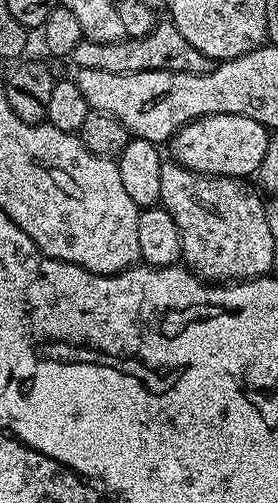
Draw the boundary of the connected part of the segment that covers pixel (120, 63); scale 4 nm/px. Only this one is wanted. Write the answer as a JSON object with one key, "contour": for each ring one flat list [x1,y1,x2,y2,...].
{"contour":[[164,22,164,24,158,25,157,28,150,29,145,36,136,36,133,40,128,39,129,38,121,38,114,42,106,42,103,44,99,38,84,38,70,55,70,60,76,63,75,67,77,69,110,70,110,74,130,74,131,72,149,72,150,70,166,70,167,72,210,72,214,67,213,61,208,60,206,54,200,54,198,50,194,50,194,46,192,46,182,34,178,34,178,30,170,22]]}

